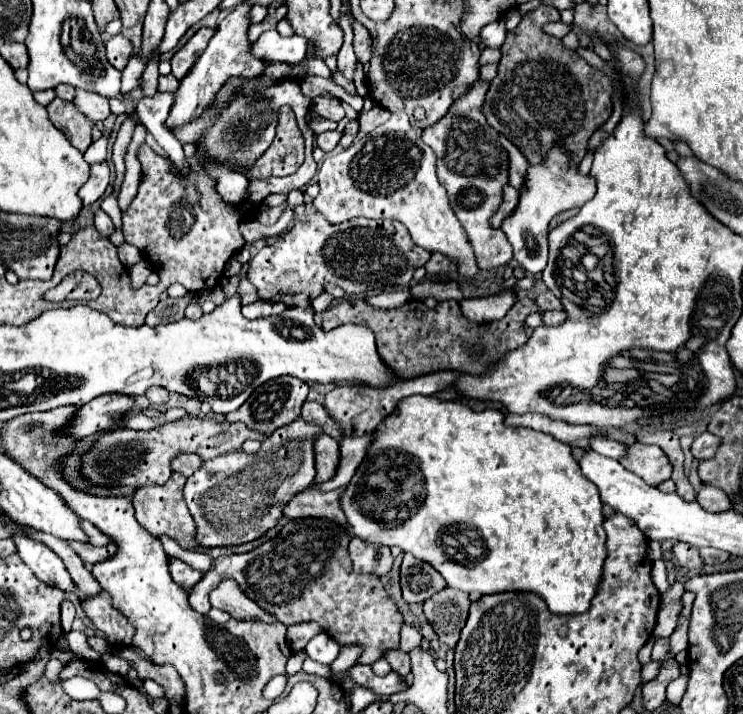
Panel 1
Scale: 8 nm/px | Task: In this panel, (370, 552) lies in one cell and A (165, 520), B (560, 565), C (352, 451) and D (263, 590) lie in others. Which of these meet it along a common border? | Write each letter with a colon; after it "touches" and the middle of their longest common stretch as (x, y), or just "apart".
A: apart
B: touches (370, 541)
C: apart
D: touches (349, 554)

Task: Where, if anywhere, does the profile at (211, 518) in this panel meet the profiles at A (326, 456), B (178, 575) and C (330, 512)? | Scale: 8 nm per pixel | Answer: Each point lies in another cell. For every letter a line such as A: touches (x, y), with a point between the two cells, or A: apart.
A: touches (314, 456)
B: apart
C: touches (290, 500)

